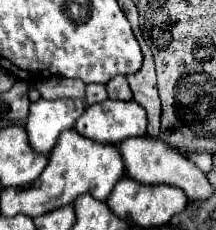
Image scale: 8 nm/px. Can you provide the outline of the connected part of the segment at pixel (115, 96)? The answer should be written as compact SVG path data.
M116 76L112 78L108 84L106 84L106 90L108 90L108 98L112 100L132 100L132 90L126 82L124 76Z

